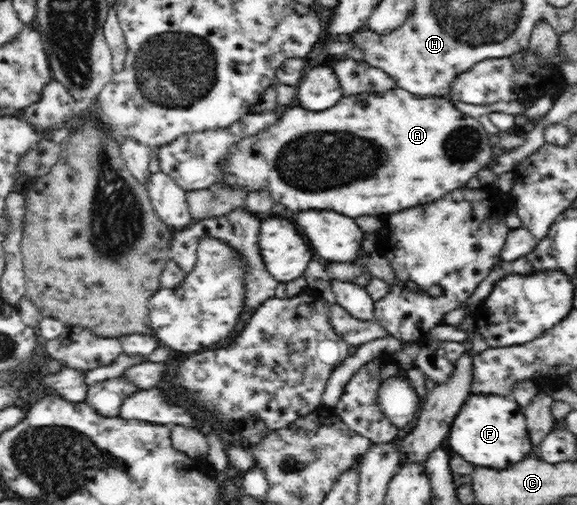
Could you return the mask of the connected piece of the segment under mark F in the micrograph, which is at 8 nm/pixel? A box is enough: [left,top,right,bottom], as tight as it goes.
[447,394,533,469]

